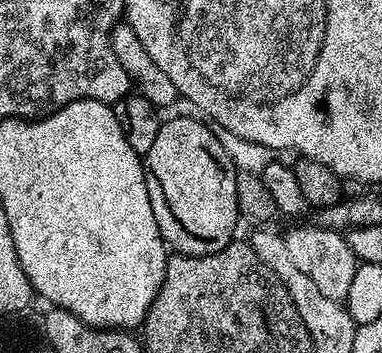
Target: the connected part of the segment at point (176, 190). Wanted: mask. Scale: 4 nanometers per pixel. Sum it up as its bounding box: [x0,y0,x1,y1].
[144,117,240,255]

